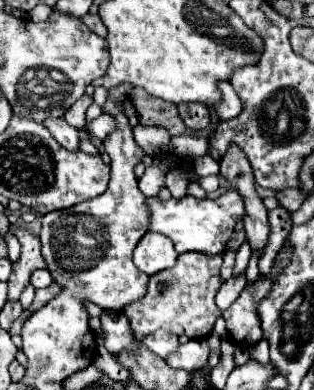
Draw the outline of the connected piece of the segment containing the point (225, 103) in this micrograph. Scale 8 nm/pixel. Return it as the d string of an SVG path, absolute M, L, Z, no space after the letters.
M217 82L217 86L221 88L221 102L217 106L209 108L209 110L217 114L217 122L235 118L241 112L239 96L235 94L235 90L233 90L233 86L229 82Z

